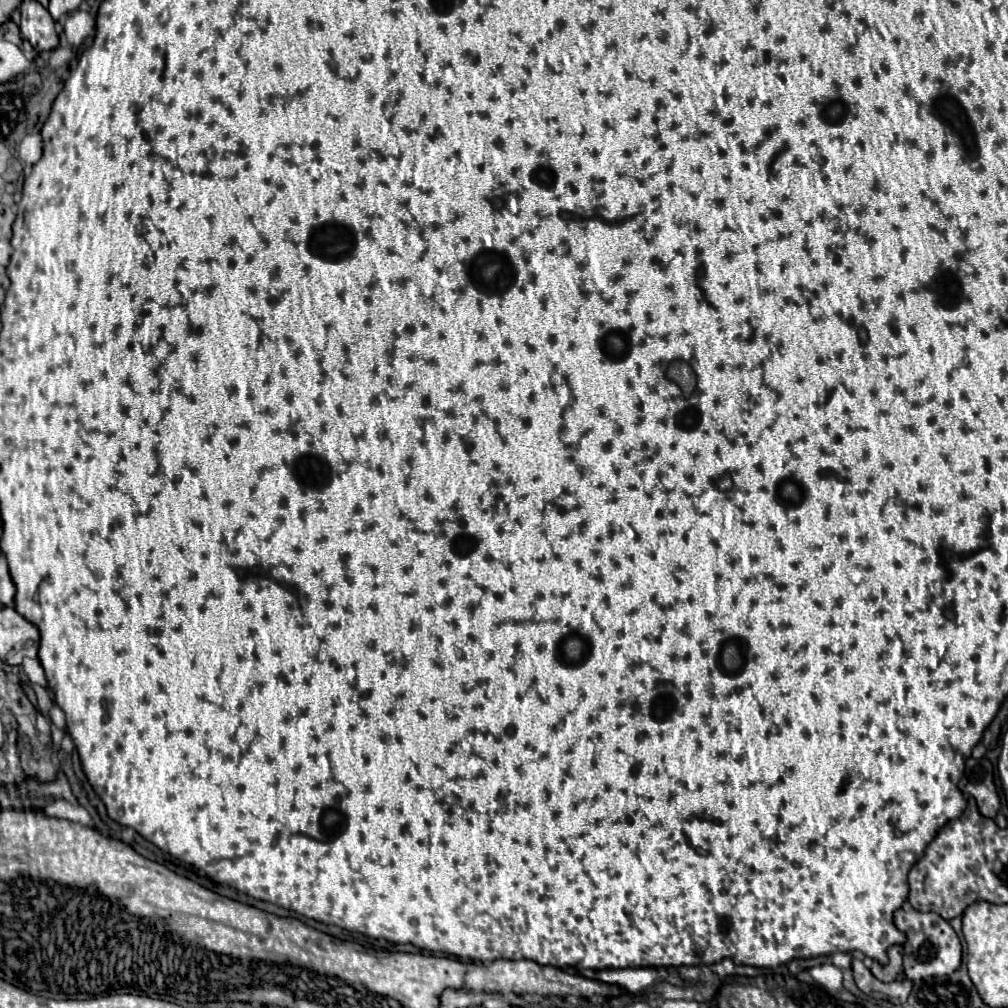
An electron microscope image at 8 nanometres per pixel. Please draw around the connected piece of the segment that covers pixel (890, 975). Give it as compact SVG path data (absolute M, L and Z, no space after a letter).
M893 945L893 947L889 947L887 955L889 955L889 963L887 965L881 965L873 961L870 970L880 981L891 983L903 971L903 947L901 945Z

